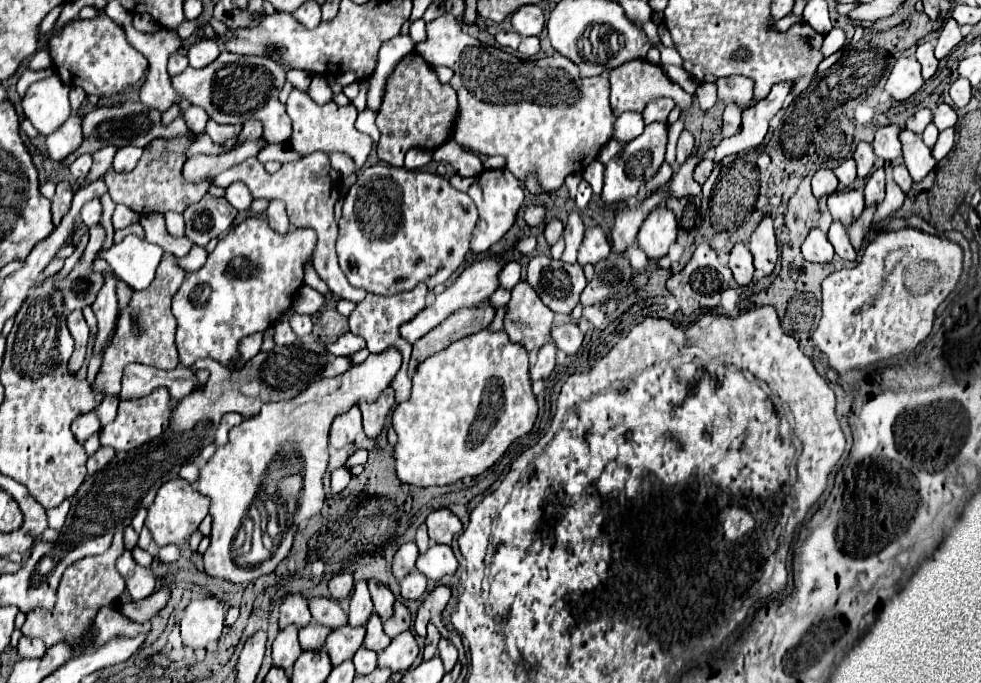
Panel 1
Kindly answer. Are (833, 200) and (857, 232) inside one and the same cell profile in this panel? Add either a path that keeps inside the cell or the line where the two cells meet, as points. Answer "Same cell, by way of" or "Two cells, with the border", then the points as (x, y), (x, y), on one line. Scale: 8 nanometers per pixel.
Two cells, with the border (847, 228), (849, 228), (849, 226), (852, 223), (854, 223), (854, 221), (856, 221), (858, 217), (860, 217), (860, 215), (864, 212), (865, 206)

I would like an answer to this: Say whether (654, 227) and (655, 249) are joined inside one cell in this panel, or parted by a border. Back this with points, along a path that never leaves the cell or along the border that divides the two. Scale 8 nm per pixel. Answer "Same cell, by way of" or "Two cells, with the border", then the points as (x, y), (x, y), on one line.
Same cell, by way of (657, 238)

